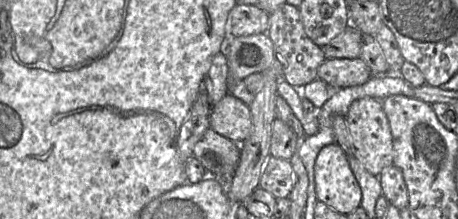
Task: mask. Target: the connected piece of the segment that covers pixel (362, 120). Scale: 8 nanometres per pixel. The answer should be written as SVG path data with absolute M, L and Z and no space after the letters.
M364 97L353 101L345 116L353 146L353 156L372 175L379 176L384 169L393 165L393 140L388 118L382 101Z

